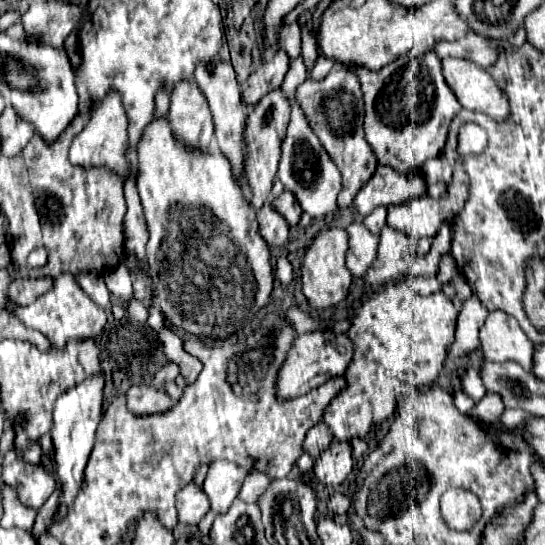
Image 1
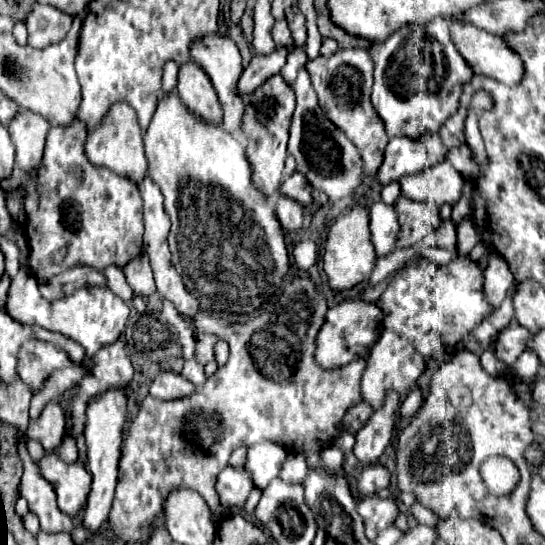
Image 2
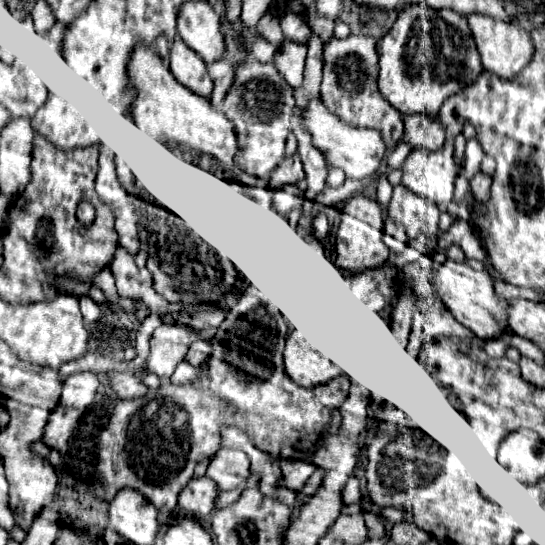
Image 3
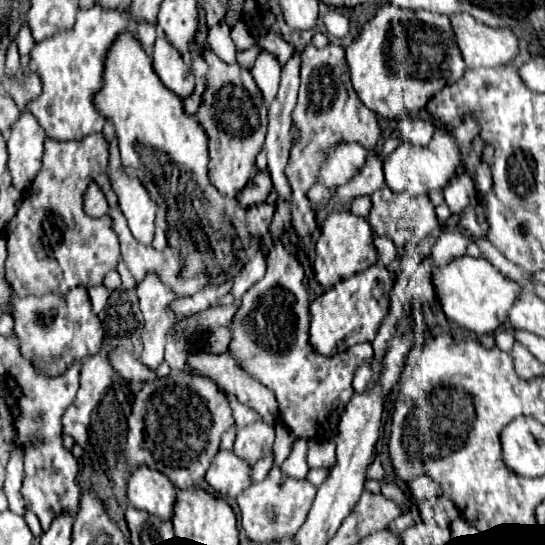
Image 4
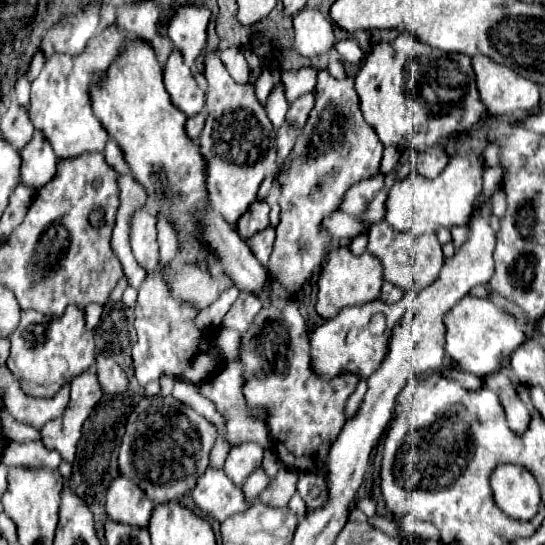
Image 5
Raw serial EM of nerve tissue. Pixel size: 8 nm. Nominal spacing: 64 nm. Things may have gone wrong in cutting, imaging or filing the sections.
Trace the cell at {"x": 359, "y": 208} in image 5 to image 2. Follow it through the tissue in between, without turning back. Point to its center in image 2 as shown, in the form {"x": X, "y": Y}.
{"x": 333, "y": 163}

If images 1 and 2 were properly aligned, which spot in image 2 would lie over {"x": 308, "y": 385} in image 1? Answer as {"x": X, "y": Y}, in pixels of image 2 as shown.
{"x": 337, "y": 363}

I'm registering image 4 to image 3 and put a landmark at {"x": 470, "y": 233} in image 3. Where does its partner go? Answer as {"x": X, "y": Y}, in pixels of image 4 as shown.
{"x": 465, "y": 221}

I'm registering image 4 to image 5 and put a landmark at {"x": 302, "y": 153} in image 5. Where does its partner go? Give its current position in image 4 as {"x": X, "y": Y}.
{"x": 294, "y": 125}

